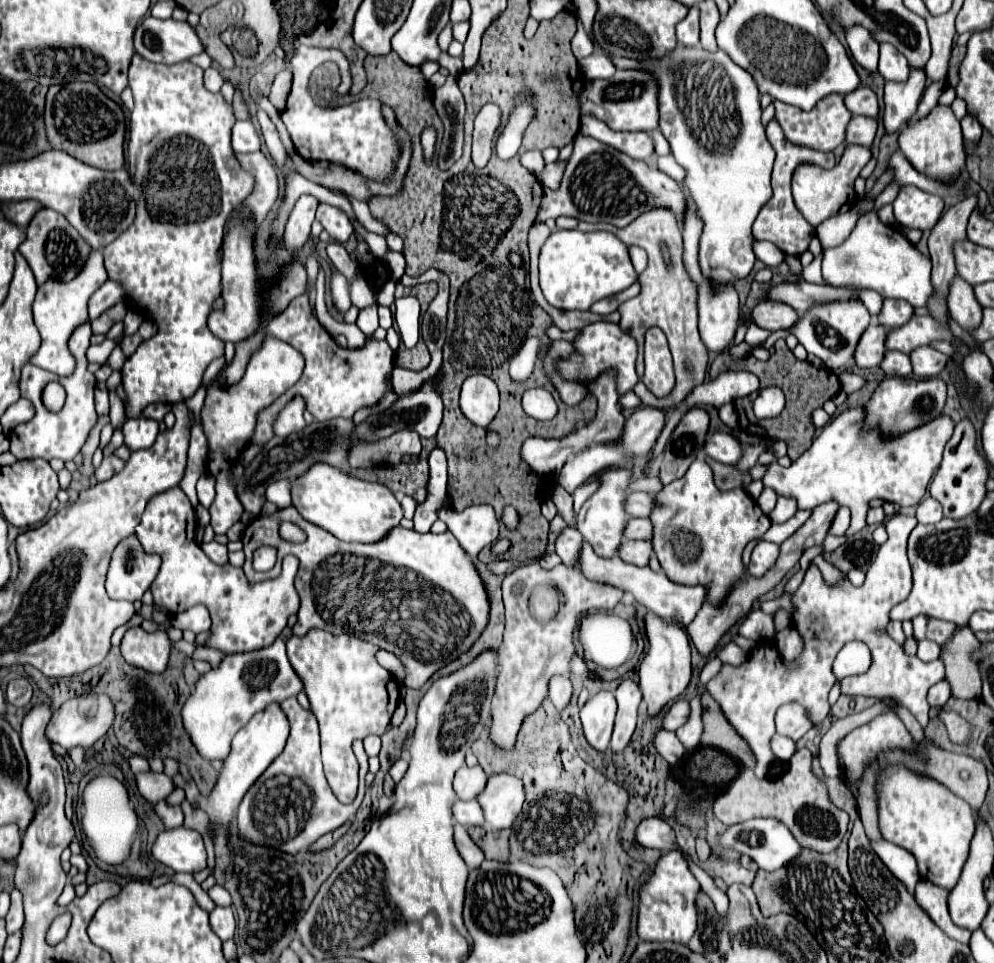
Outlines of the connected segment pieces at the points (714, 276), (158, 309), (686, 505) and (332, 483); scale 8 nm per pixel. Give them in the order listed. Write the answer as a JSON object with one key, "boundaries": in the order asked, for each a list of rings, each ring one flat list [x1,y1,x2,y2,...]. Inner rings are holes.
{"boundaries":[[[676,47,658,63,640,63,634,59,618,57,612,57,612,61,618,69,650,69,652,73,658,73,658,81,662,81,660,131,668,139,676,163,686,169,684,187,696,205,698,219,704,223,700,235,702,275,714,285,714,289,734,285,736,281,744,279,754,267,752,223,773,194,770,189,770,173,774,163,774,149,764,133,760,93,754,77,746,69,730,61,730,57,724,51,710,53,702,51,700,47]],[[136,53,130,63,128,79,134,93,134,111,130,115,126,165,134,183,144,187,140,187,134,225,104,249,104,267,112,281,124,285,128,303,152,317,158,325,158,333,138,345,122,367,126,419,140,417,150,403,168,401,174,405,188,401,202,387,202,377,210,361,224,353,224,343,206,327,212,303,220,295,220,265,216,253,222,245,222,227,228,215,254,185,250,173,238,169,230,145,230,129,236,121,232,107,220,93,204,89,200,67,190,61,178,65,154,65]],[[702,457,690,465,682,479,666,485,656,497,662,507,654,509,650,515,654,523,652,545,664,573,674,583,706,587,706,601,720,607,746,573,742,563,746,543,764,535,772,525,770,519,744,489,734,489,730,493,718,491,712,481,712,469],[680,549,700,549,700,553,684,563,680,561]],[[314,465,310,473,294,479,292,505,304,519,326,531,332,531,332,535,340,541,378,543,394,527,398,527,402,519,402,507,390,489,380,483,346,477,346,473,330,465]]]}

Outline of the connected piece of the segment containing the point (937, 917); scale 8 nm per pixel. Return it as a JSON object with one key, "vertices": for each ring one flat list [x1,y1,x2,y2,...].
{"vertices":[[922,879,916,885,916,897,918,903,926,909,926,913,930,913,930,919,934,919,936,925,940,925,940,929,950,935,952,939,960,941,960,943,970,943,970,931,968,929,960,929,952,923,950,919,950,911,948,911,948,895,950,889,942,889,938,885,932,885,930,881]]}

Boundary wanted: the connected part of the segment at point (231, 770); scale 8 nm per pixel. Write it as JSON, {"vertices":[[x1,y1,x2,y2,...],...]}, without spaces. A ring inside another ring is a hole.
{"vertices":[[270,705,266,707,262,713,254,715,252,721,242,727,232,741,232,751,230,755,224,759,224,765,220,769,220,775,216,779,214,789,210,791,210,795,202,795,198,791,198,787,194,783,188,783,188,787,184,787,186,791,186,799,194,805,198,805,198,809,206,811,210,817,210,823,214,825,222,825,224,829,230,827,230,823,236,819,238,813,238,805,242,803,246,791,256,783,256,779,270,767,270,763,278,757,278,753,282,753,284,745,286,745,286,737,288,737,288,721,280,709,280,705]]}

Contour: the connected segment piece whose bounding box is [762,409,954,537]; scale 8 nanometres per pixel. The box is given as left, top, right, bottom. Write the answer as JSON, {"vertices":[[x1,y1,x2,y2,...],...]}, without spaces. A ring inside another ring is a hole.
{"vertices":[[848,409,840,413,814,439,812,447,802,453,788,469,774,463,762,479,778,495,792,497,798,510,812,510,830,500,848,505,851,522,845,533,847,537,866,527,866,515,872,499,902,503,902,507,918,505,926,495,926,487,936,473,944,447,954,431,952,419,942,415,940,419,930,421,930,425,922,425,898,439,884,441,878,431,864,431,862,419,862,409]]}

